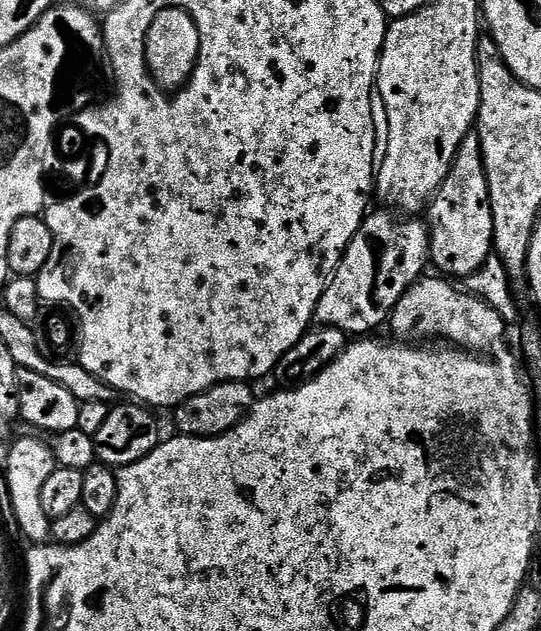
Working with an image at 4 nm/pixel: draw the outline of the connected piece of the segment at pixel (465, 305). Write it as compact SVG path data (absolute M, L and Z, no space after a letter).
M421 277L405 291L400 300L394 304L390 312L390 327L392 323L392 331L397 340L400 341L447 341L449 344L455 345L460 349L467 349L472 353L480 353L483 347L491 345L495 339L500 339L504 335L504 327L506 320L496 312L490 305L486 305L481 299L477 299L475 295L469 295L467 290L460 289L455 291L451 287L449 280L444 277L435 277L436 279L428 279L429 277Z

